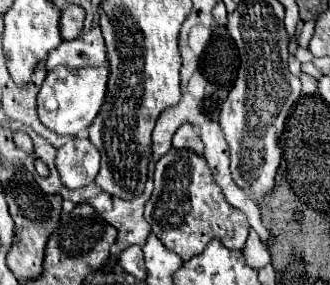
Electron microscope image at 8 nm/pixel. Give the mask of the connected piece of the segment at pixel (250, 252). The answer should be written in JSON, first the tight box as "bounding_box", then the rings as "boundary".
{"bounding_box":[243,229,271,269],"boundary":[[[253,229],[249,231],[249,239],[247,239],[247,243],[245,243],[243,255],[245,255],[247,265],[253,267],[253,269],[261,269],[261,267],[265,267],[265,265],[271,261],[269,247],[259,239],[259,235],[257,235]]]}

